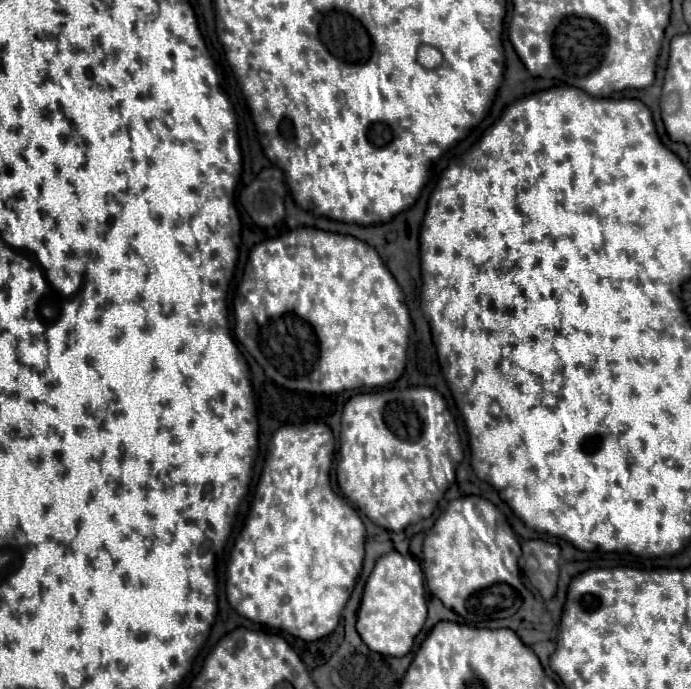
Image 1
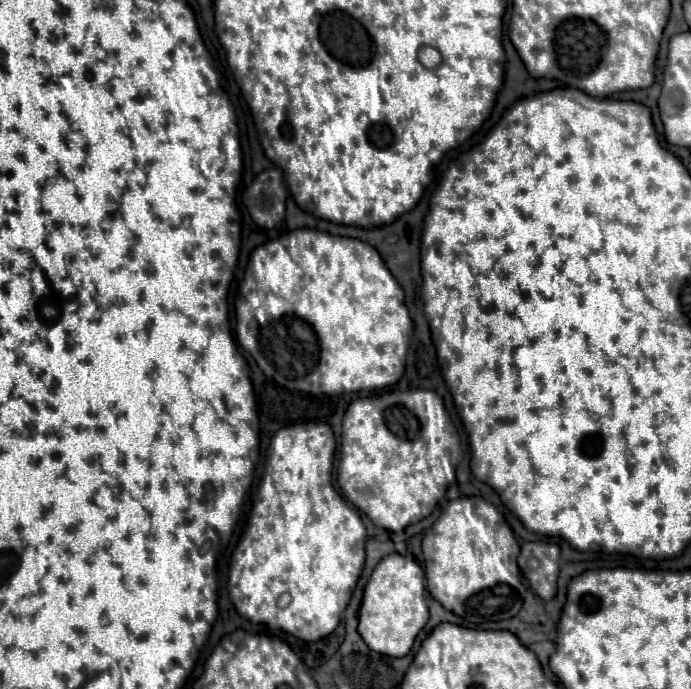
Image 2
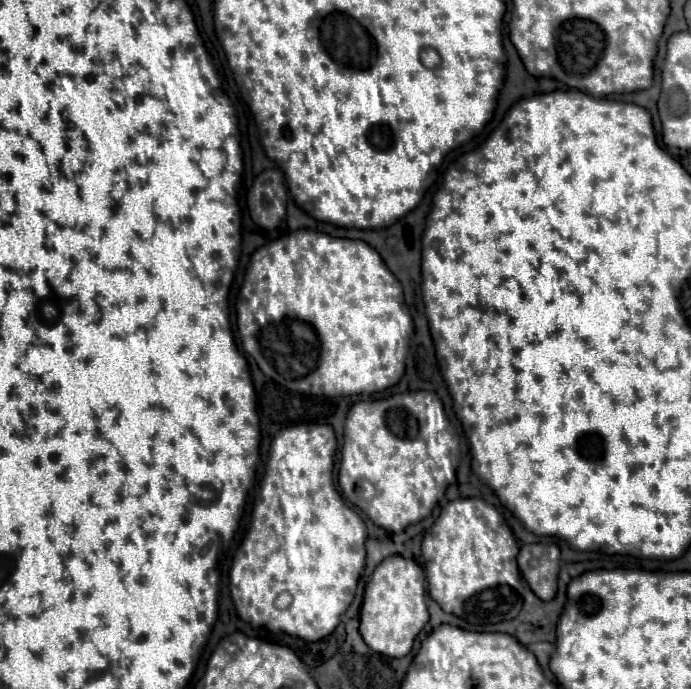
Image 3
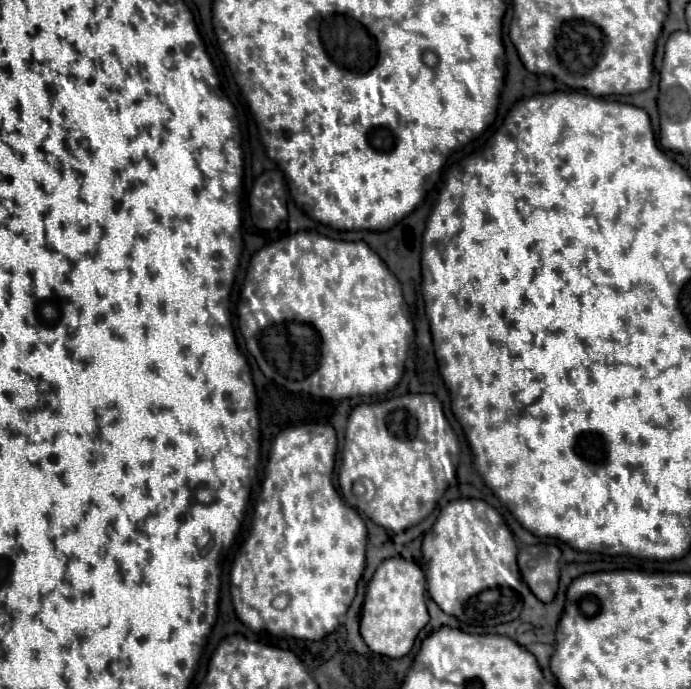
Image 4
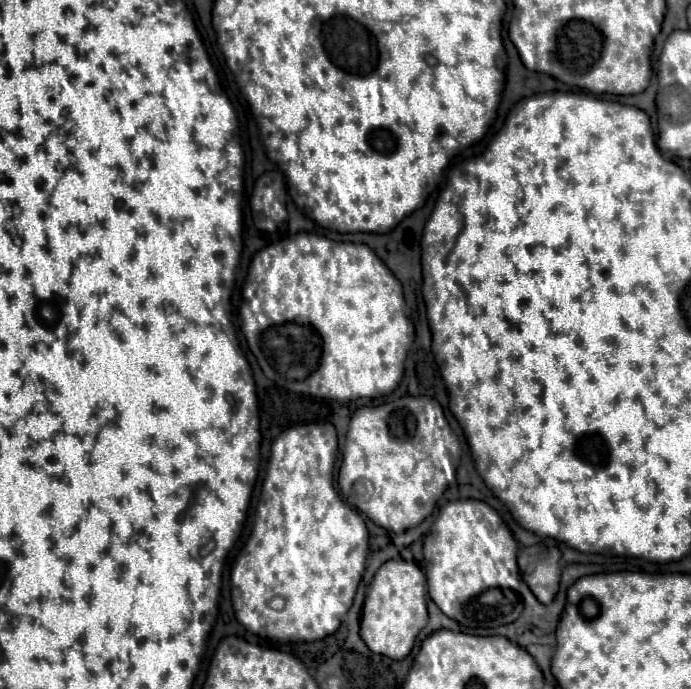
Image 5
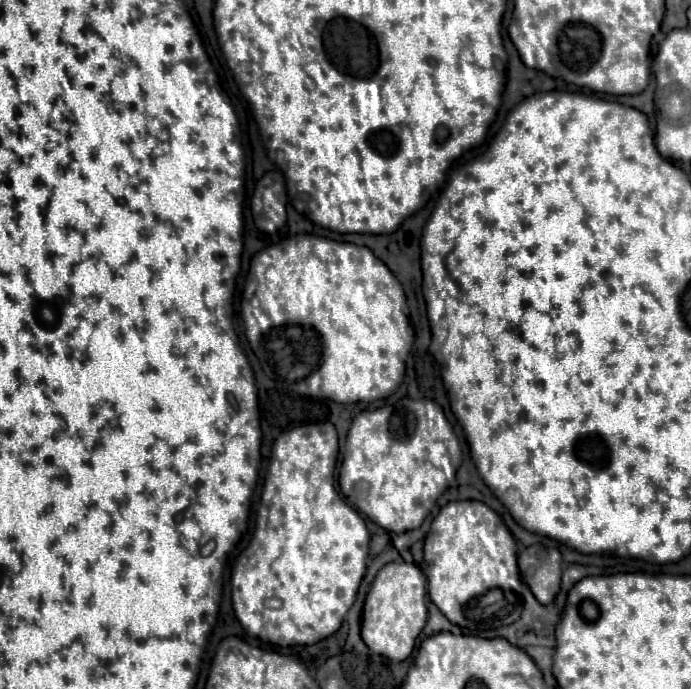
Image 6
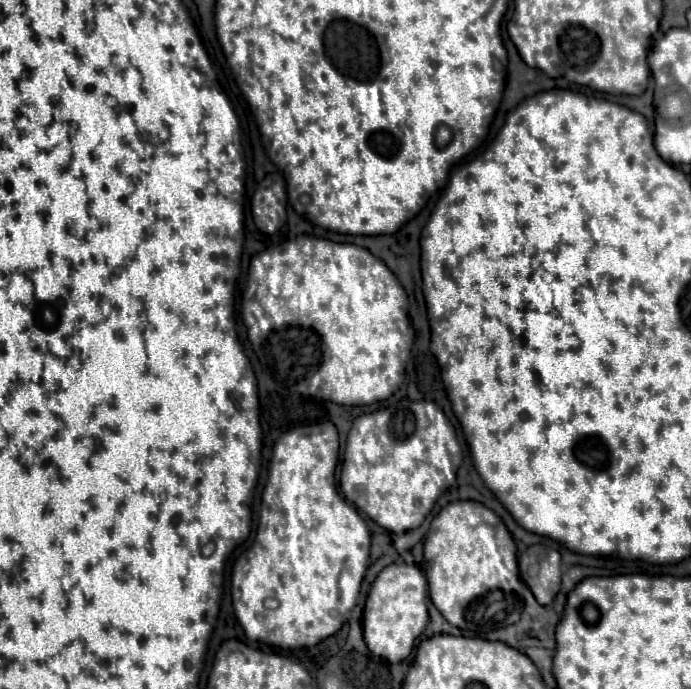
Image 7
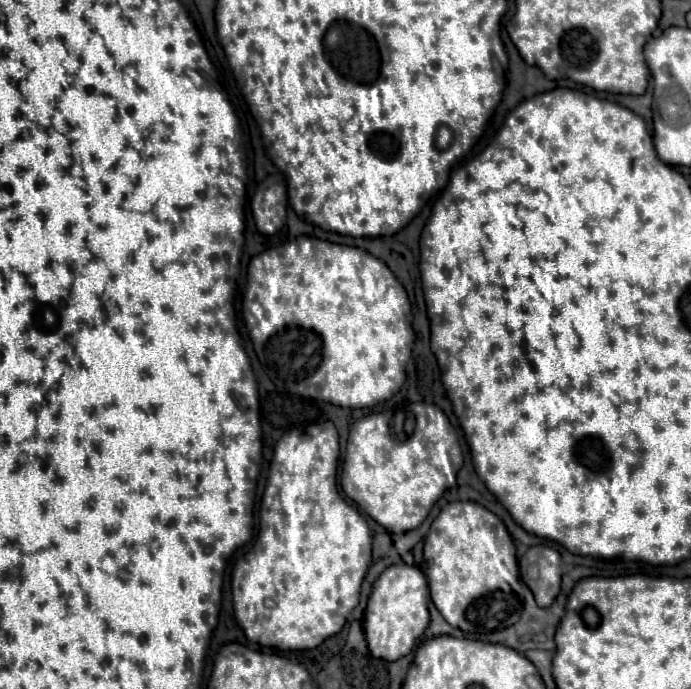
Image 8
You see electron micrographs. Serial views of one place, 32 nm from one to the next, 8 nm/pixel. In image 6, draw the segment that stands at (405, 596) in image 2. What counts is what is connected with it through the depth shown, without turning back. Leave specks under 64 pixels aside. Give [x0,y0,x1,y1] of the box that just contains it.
[362,562,426,662]

